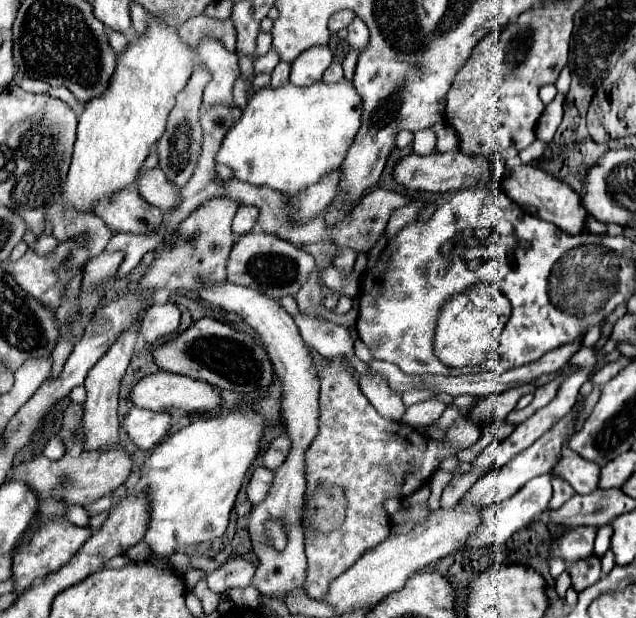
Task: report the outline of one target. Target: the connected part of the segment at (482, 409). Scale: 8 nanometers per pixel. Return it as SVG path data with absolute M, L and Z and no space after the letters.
M531 384L519 385L498 395L481 398L472 408L470 415L475 423L490 422L504 418L515 409L517 401L528 393L534 393L536 387Z

